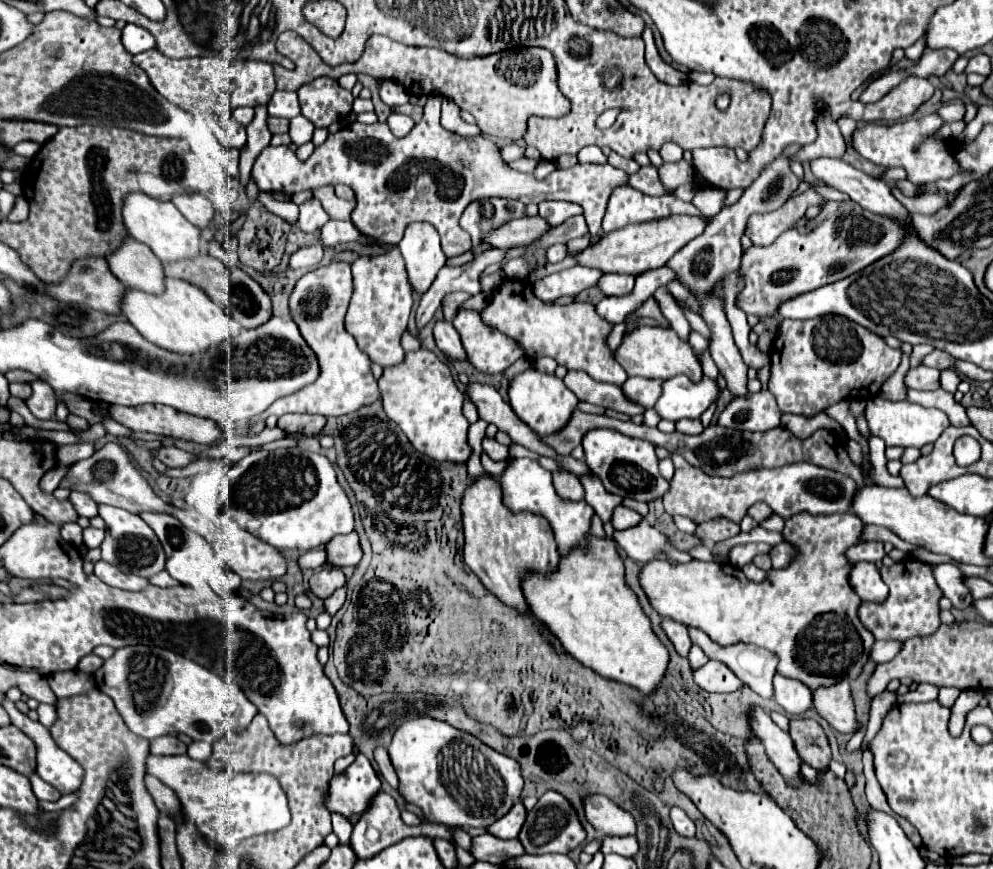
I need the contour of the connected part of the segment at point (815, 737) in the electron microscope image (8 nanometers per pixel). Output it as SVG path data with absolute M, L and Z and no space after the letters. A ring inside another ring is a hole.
M802 718L802 720L790 720L790 732L794 748L798 756L810 764L812 768L828 768L830 764L830 744L822 730L822 726L816 720Z

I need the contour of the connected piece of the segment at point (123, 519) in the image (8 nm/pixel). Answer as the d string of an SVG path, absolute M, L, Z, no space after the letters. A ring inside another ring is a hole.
M100 504L98 510L100 510L100 516L106 522L106 538L104 538L102 546L100 546L104 562L110 562L116 568L120 568L122 572L130 572L130 574L136 574L136 576L142 576L142 578L154 576L160 570L164 570L166 556L164 556L162 544L156 538L154 530L140 516L130 514L126 510L122 510L122 508L104 506L104 504Z

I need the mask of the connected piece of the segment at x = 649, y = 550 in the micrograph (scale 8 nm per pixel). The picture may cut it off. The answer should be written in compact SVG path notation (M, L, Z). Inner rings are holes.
M642 520L640 524L636 524L632 528L616 530L614 540L618 542L618 546L622 546L622 550L628 554L628 558L638 560L642 564L648 562L650 558L654 558L658 552L666 552L676 562L692 560L686 552L676 550L672 544L668 544L666 536L662 532L658 532L654 526L650 526L646 520Z

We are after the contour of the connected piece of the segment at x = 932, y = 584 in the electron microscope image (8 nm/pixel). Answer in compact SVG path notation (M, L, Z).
M904 558L890 568L882 566L880 576L888 586L888 596L884 602L860 602L858 618L866 630L872 632L874 640L908 640L908 636L928 636L936 632L940 622L940 598L942 590L938 588L932 572L932 564L920 562L916 558Z

